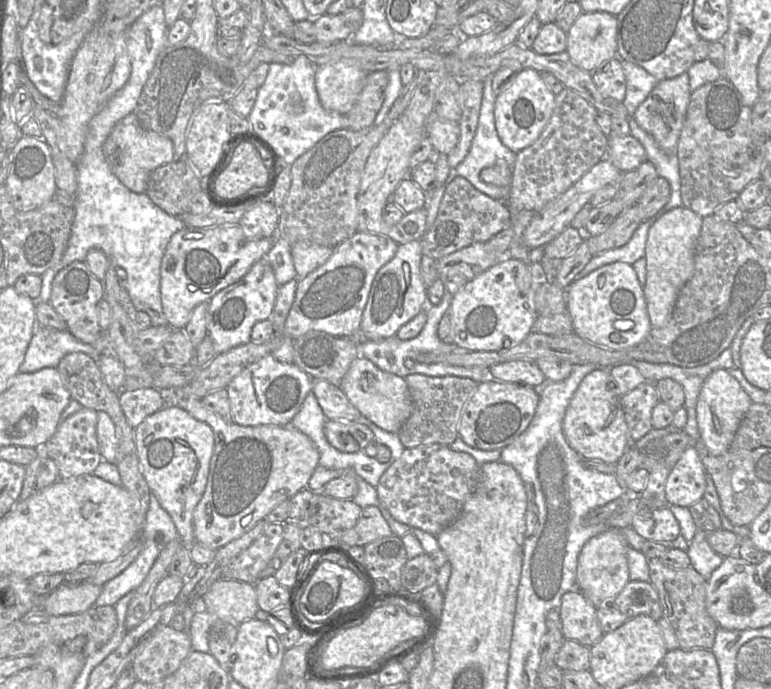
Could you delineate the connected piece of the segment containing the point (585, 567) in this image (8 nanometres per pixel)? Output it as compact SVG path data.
M609 528L589 539L578 557L576 588L597 608L601 603L619 594L630 581L627 550L630 547L622 529Z

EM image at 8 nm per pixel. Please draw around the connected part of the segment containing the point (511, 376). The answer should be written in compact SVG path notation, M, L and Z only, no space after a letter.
M514 360L493 365L489 375L508 383L524 384L540 389L546 378L534 360Z

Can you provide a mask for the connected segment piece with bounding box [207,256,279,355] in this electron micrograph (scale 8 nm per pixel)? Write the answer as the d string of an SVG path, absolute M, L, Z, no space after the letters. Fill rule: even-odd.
M265 256L243 278L222 289L209 300L207 333L213 341L217 355L251 341L254 324L271 315L278 288L274 270Z

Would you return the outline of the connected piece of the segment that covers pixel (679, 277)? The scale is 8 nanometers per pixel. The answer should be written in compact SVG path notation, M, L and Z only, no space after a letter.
M681 206L662 215L649 229L646 241L646 282L643 288L650 324L661 328L669 322L681 288L694 272L696 243L703 218Z

